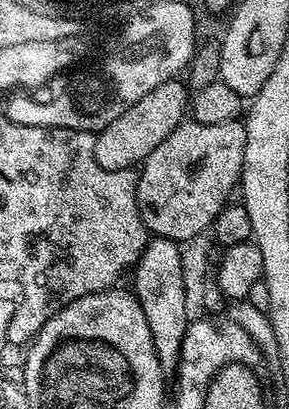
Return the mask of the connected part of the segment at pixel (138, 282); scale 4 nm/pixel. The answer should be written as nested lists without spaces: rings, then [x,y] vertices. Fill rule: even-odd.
[[[154,237],[147,240],[144,251],[132,270],[132,292],[144,311],[144,319],[148,319],[158,362],[166,375],[173,374],[178,368],[180,347],[184,343],[186,328],[192,320],[190,309],[186,306],[186,269],[182,266],[182,249],[183,246],[177,241]]]

